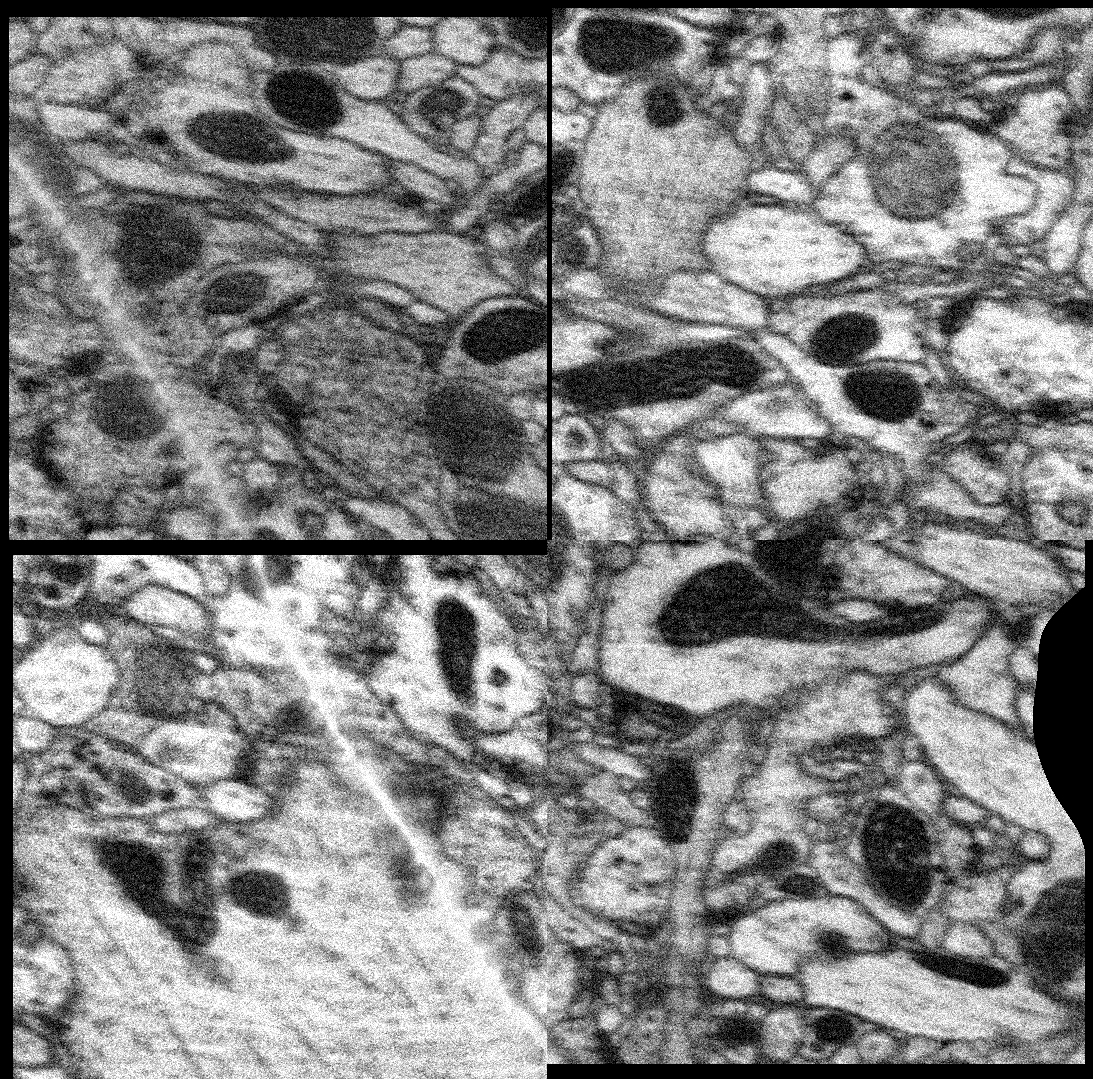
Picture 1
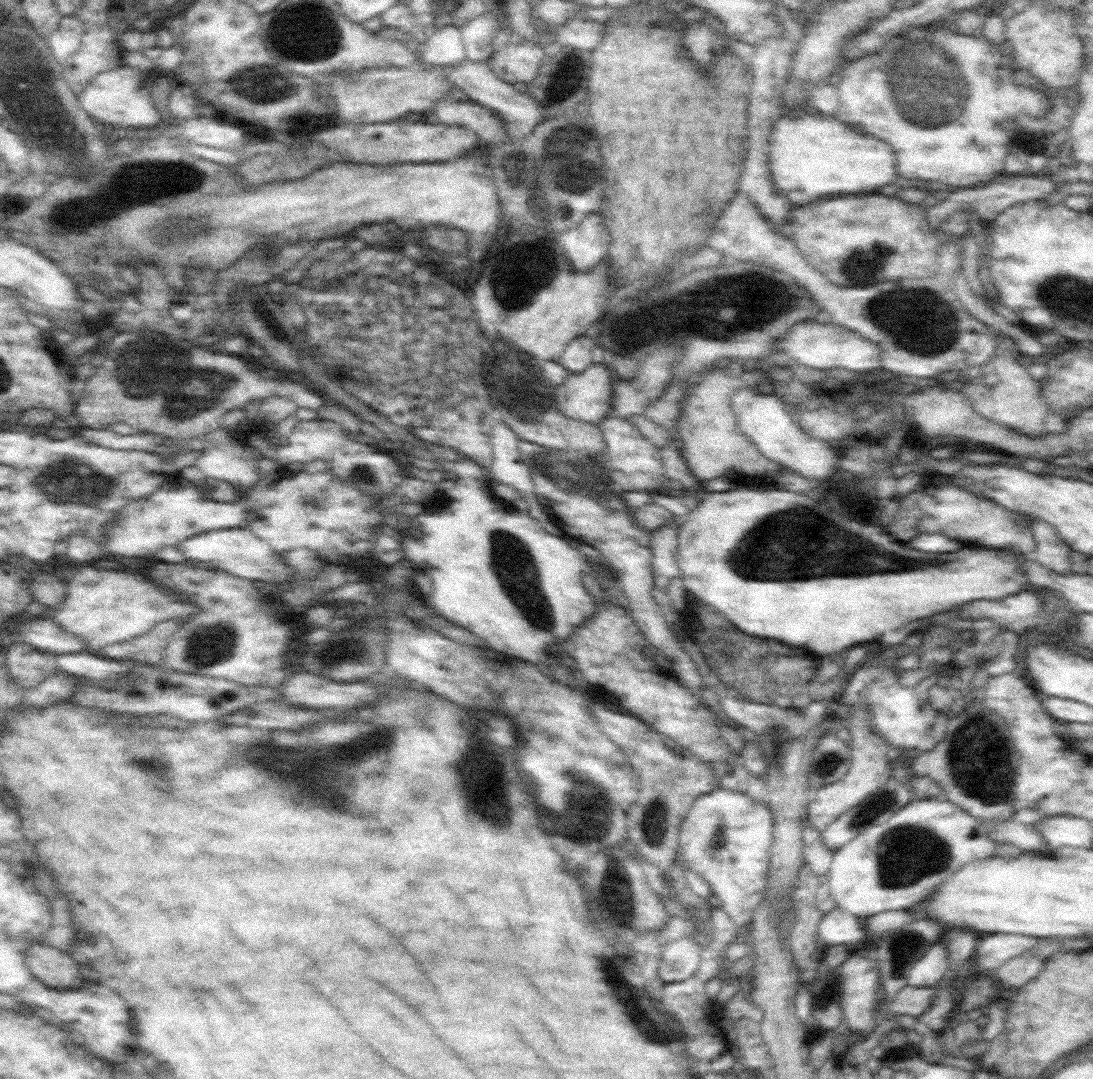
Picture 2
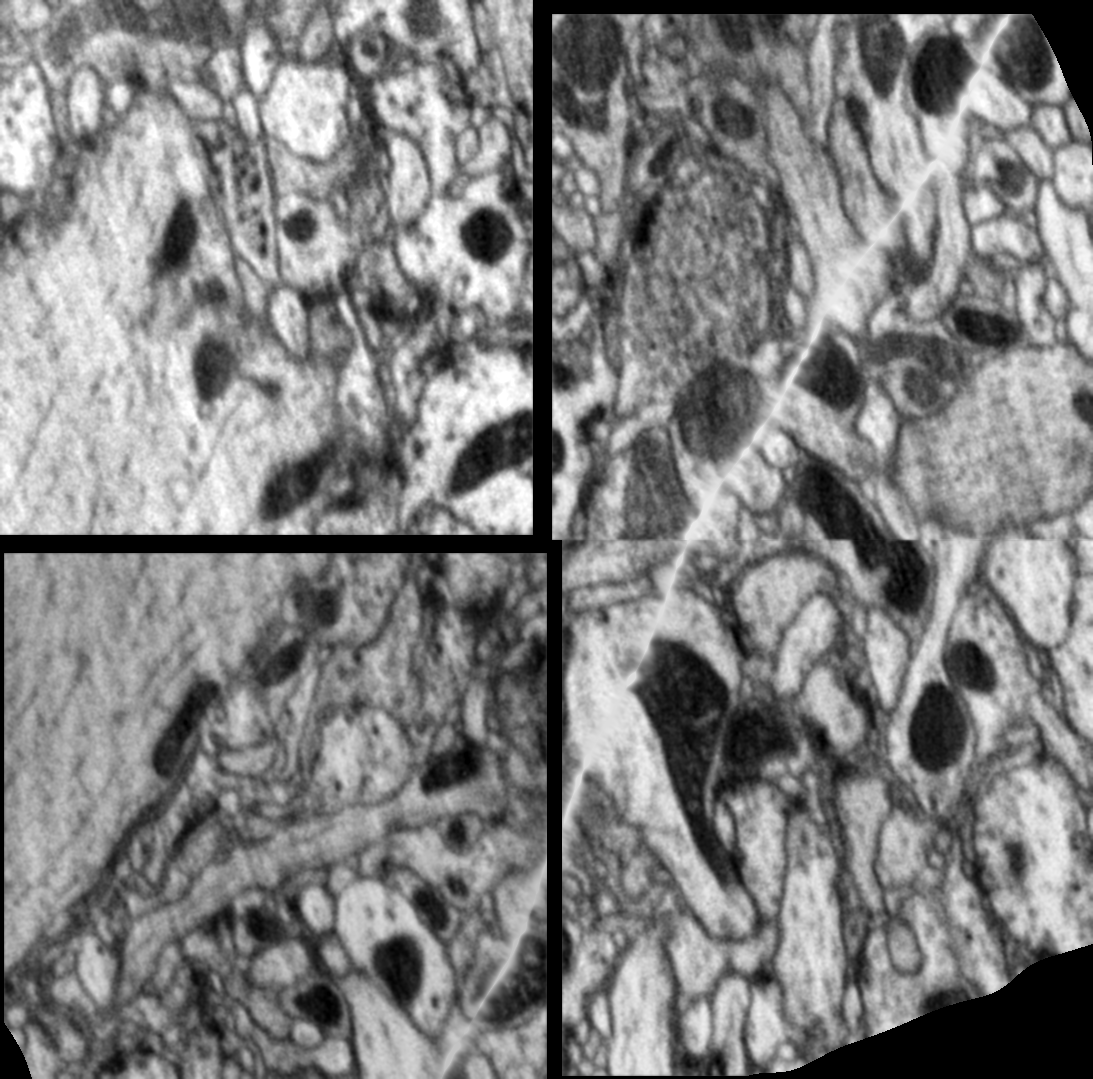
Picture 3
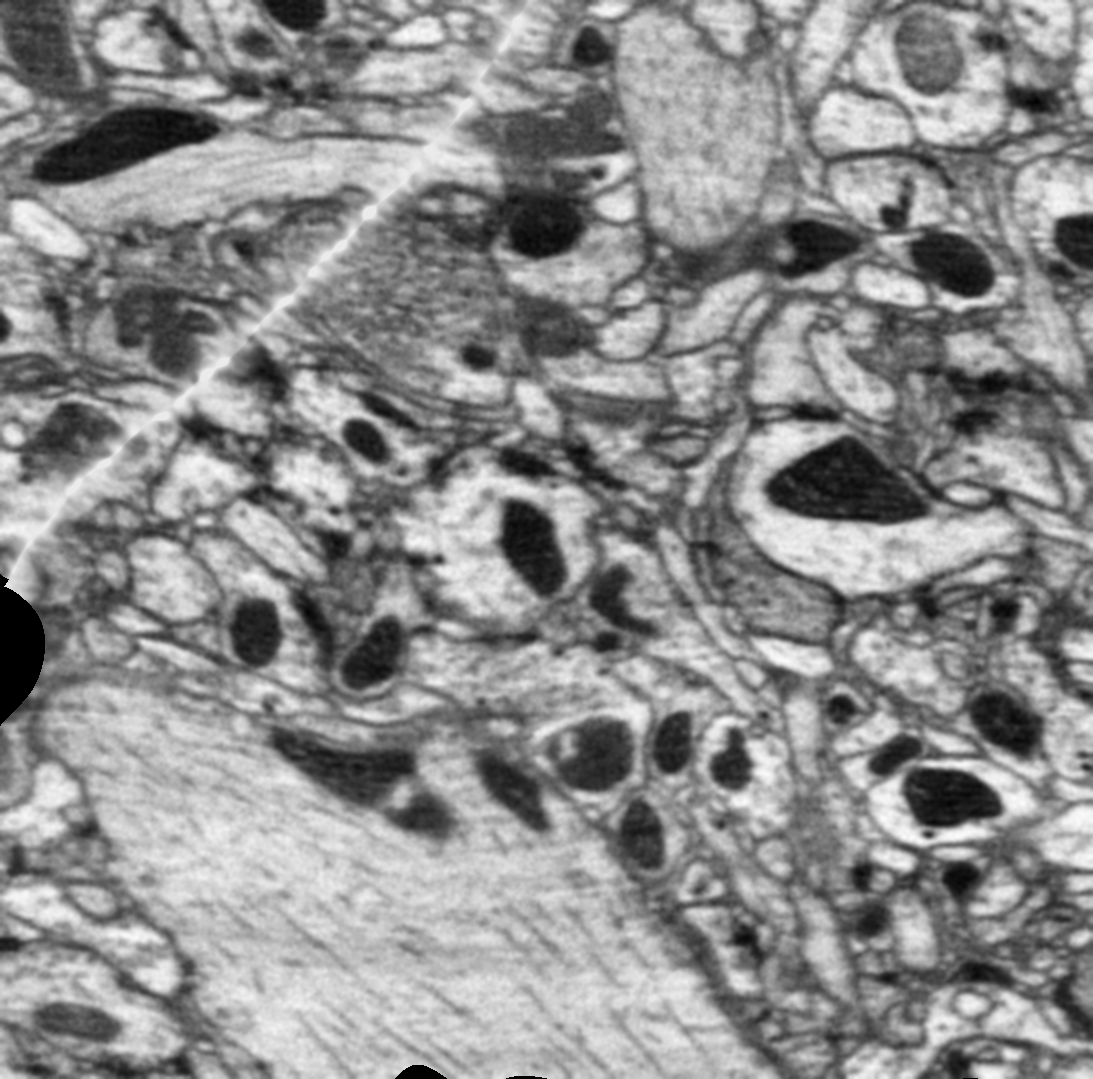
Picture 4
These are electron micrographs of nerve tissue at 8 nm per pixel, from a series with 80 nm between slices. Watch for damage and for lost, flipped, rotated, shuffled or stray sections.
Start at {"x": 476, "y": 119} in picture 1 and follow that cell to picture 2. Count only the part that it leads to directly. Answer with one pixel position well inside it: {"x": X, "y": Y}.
{"x": 446, "y": 47}

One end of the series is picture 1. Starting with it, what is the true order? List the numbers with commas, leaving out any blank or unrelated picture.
1, 3, 2, 4

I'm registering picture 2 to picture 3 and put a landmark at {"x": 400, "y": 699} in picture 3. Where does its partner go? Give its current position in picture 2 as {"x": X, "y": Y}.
{"x": 699, "y": 779}

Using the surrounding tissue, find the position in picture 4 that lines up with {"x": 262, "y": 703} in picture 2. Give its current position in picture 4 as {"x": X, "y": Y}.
{"x": 302, "y": 710}

